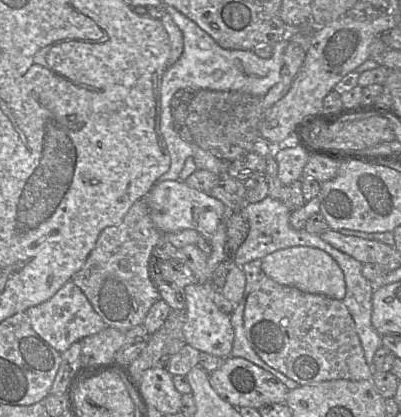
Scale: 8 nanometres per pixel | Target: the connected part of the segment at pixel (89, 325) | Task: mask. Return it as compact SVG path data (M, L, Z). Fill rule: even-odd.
M71 280L66 282L49 300L30 307L25 312L32 329L59 353L66 351L74 342L108 327L94 311L84 293Z

